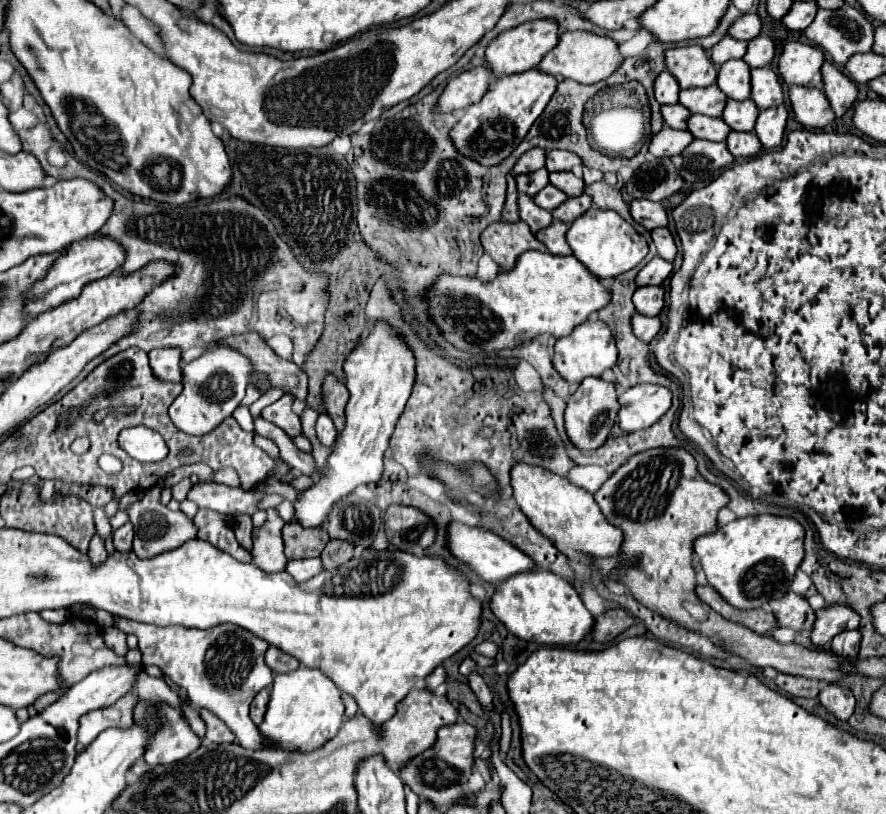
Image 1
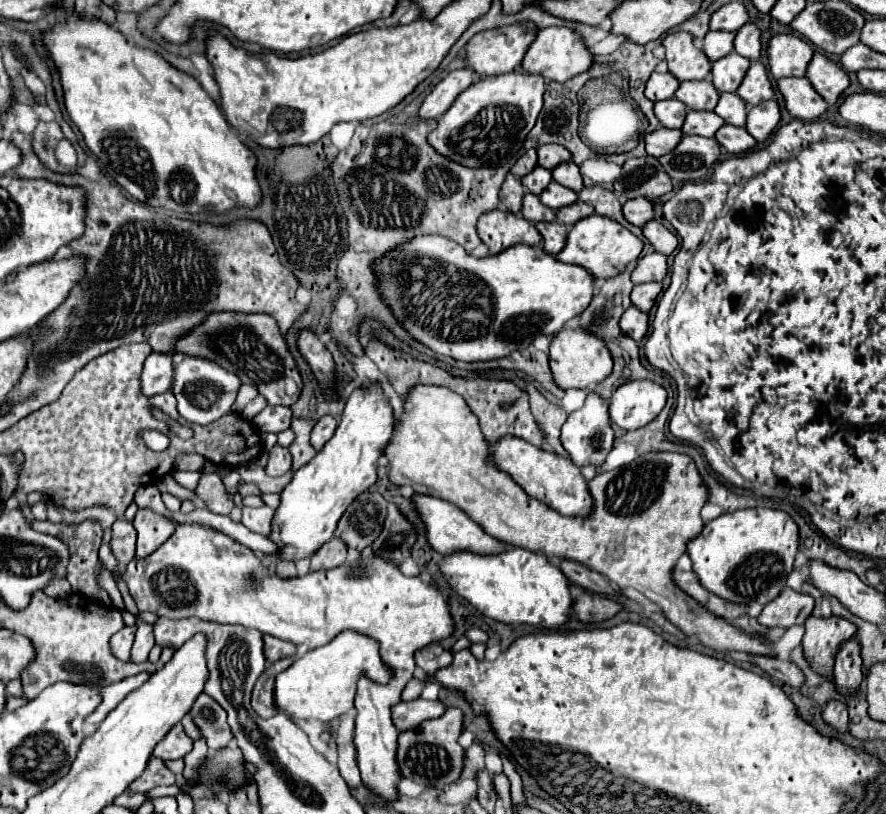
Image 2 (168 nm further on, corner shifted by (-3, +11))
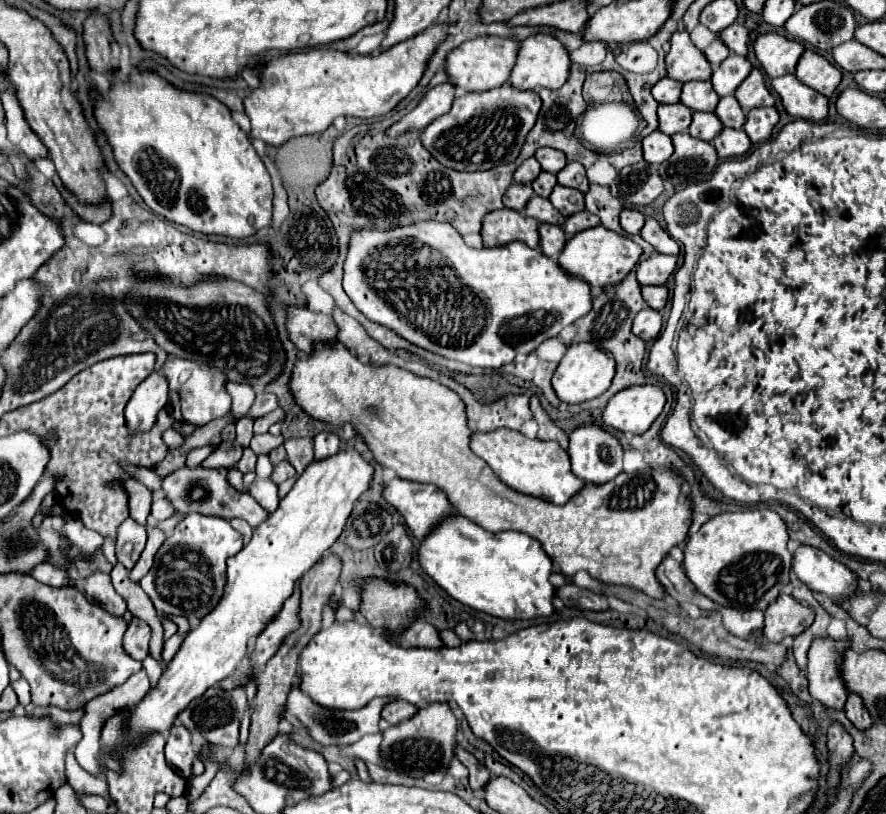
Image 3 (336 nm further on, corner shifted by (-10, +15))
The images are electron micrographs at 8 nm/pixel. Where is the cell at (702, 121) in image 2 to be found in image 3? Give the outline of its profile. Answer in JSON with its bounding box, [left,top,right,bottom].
[688,112,722,142]

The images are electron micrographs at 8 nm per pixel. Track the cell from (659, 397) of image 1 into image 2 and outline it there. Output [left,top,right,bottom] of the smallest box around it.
[611,380,667,430]

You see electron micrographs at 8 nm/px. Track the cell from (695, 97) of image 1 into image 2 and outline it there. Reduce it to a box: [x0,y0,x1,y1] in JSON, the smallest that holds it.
[675,80,719,110]

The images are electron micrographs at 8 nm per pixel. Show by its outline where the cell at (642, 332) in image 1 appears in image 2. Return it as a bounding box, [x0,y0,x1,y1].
[619,306,649,342]

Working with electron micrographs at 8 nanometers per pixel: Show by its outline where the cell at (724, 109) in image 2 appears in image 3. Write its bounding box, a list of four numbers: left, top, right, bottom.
[714,96,744,130]

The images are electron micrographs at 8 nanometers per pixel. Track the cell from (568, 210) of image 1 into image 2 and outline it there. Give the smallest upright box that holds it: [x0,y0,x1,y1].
[557,202,593,226]

